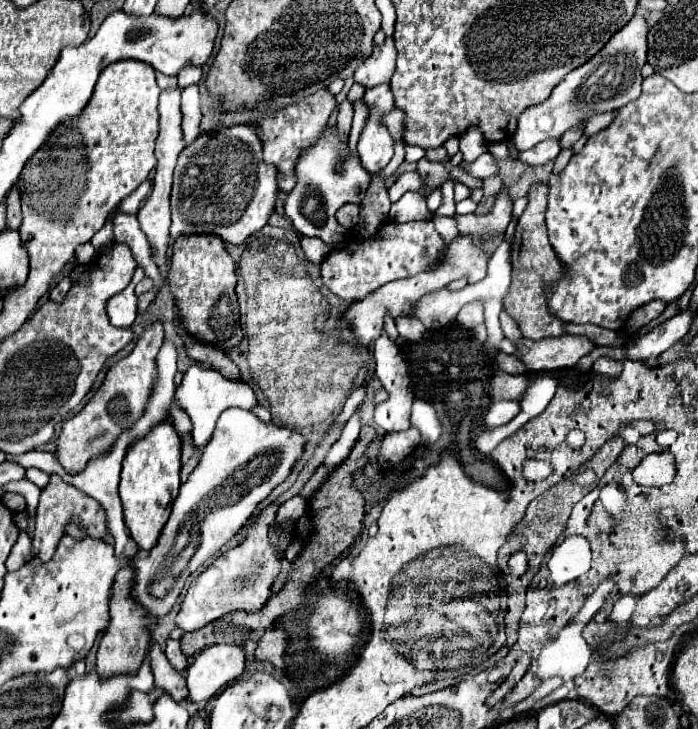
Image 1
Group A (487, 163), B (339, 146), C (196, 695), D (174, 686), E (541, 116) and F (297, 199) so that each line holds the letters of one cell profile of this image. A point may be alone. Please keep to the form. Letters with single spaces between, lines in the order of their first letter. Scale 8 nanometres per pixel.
A
B F
C
D
E

